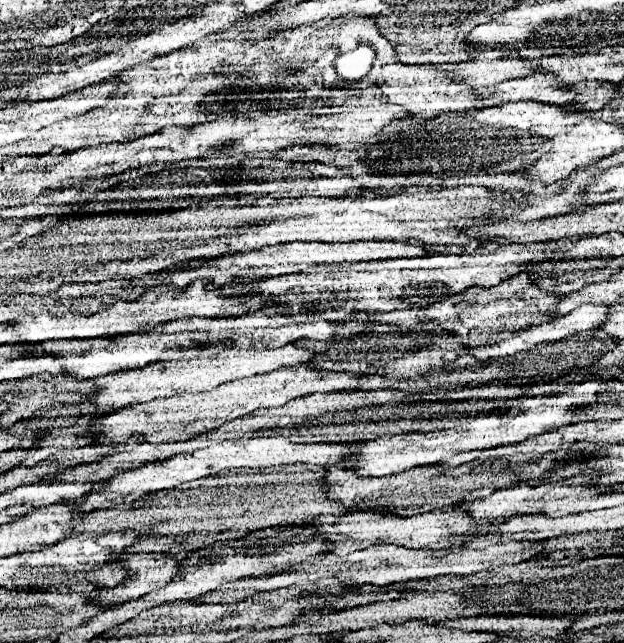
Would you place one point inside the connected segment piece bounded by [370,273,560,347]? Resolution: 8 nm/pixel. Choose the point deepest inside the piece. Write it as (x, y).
(479, 316)

